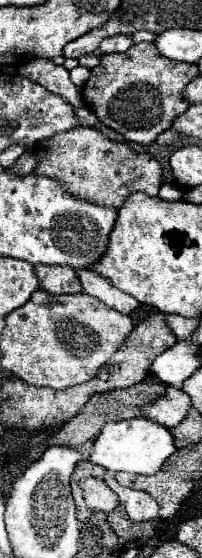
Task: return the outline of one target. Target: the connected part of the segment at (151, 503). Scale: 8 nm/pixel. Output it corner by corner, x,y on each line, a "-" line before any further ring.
110,472
104,474
104,482
118,494
118,500
126,508
126,514
130,520
146,522
146,520
152,520
158,516
158,504
150,494
120,486

